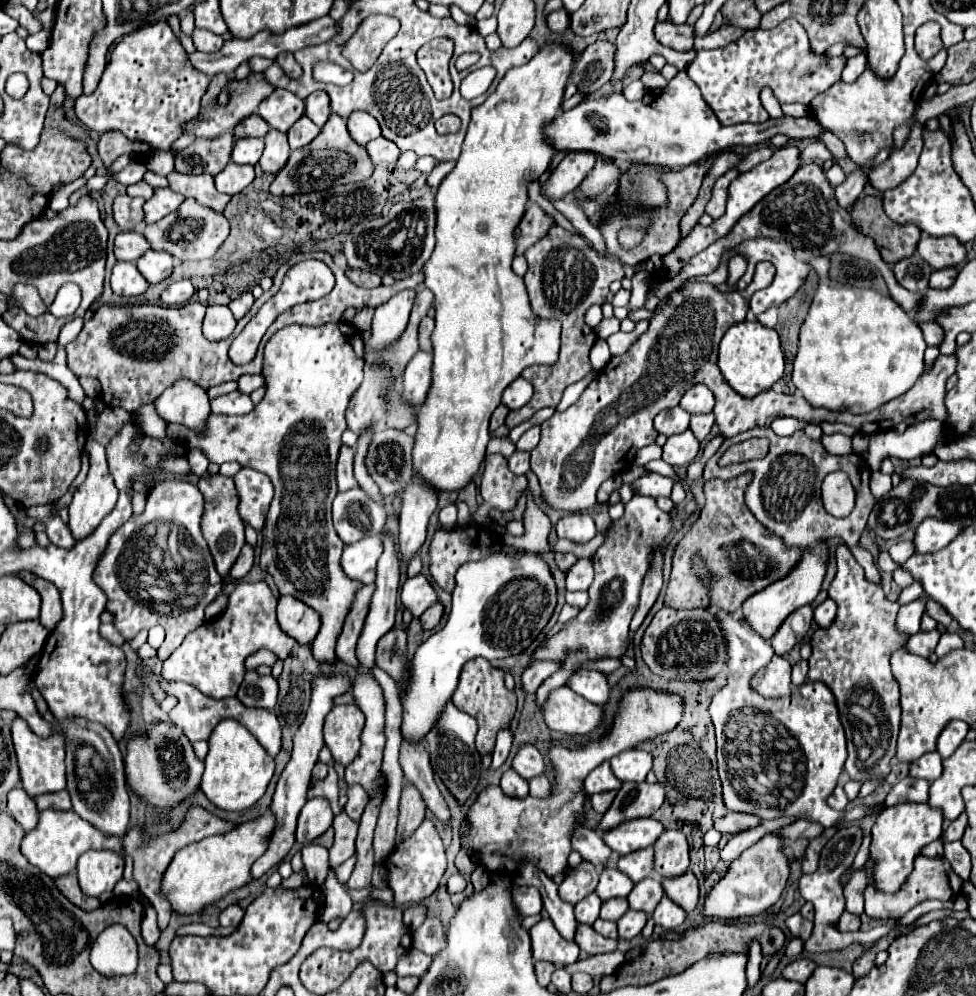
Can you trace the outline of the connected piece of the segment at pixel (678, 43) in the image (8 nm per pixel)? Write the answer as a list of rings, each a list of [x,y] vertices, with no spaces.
[[[658,21],[654,27],[655,38],[661,45],[675,51],[693,49],[693,27],[691,25],[673,25],[671,21]]]

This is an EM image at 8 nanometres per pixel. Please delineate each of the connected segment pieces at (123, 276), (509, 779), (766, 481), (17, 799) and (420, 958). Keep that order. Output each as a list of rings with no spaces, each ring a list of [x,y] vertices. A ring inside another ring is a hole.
[[[117,263],[111,273],[111,289],[115,295],[131,297],[149,289],[147,279],[137,271],[135,263]]]
[[[513,769],[503,773],[501,789],[509,797],[527,797],[529,795],[529,783],[521,775],[517,775],[517,771],[513,771]]]
[[[771,431],[769,453],[765,459],[759,459],[759,461],[747,461],[747,463],[739,463],[739,465],[731,465],[731,467],[719,467],[717,459],[723,455],[723,451],[725,451],[725,445],[719,447],[719,451],[705,463],[705,471],[703,471],[705,481],[715,479],[715,477],[717,479],[735,479],[737,475],[751,473],[753,483],[749,483],[745,489],[745,503],[747,503],[749,511],[755,515],[755,519],[765,529],[769,529],[771,533],[781,537],[785,547],[789,547],[789,549],[791,547],[811,547],[819,539],[841,537],[849,545],[849,551],[853,553],[857,563],[865,569],[865,579],[869,583],[881,585],[881,573],[875,567],[871,553],[867,549],[859,549],[859,545],[857,545],[859,537],[867,525],[867,517],[875,505],[875,499],[869,491],[871,469],[859,453],[841,455],[841,457],[829,455],[825,451],[825,447],[821,445],[821,441],[809,439],[803,431],[795,431],[789,437],[779,437]],[[833,471],[847,473],[853,483],[853,489],[857,493],[851,515],[843,517],[843,519],[829,515],[823,509],[823,503],[819,499],[819,487],[821,487],[823,479],[825,479],[825,475],[829,475]]]
[[[13,789],[9,791],[9,801],[7,801],[7,811],[11,817],[25,829],[31,831],[39,819],[39,811],[33,803],[33,799],[23,791],[23,789]]]
[[[413,947],[413,949],[407,951],[407,955],[403,955],[399,959],[395,971],[397,971],[399,977],[409,977],[409,975],[423,977],[429,971],[431,963],[433,963],[433,957],[431,955],[425,955],[423,951],[419,951],[419,949]]]

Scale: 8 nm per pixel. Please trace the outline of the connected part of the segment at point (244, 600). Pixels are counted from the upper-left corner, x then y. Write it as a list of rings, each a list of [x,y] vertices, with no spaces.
[[[265,581],[239,583],[229,595],[227,611],[203,623],[203,629],[195,629],[185,637],[185,641],[163,661],[163,677],[171,681],[187,681],[195,685],[203,695],[217,700],[237,695],[239,683],[243,681],[247,669],[245,659],[259,651],[269,649],[281,661],[285,661],[295,645],[295,641],[285,635],[275,619],[277,599],[273,597]]]

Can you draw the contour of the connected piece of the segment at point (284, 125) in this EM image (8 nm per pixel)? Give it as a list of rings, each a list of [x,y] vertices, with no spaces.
[[[275,89],[267,99],[259,103],[257,113],[269,123],[269,127],[287,133],[291,125],[305,113],[305,101],[287,89]]]

